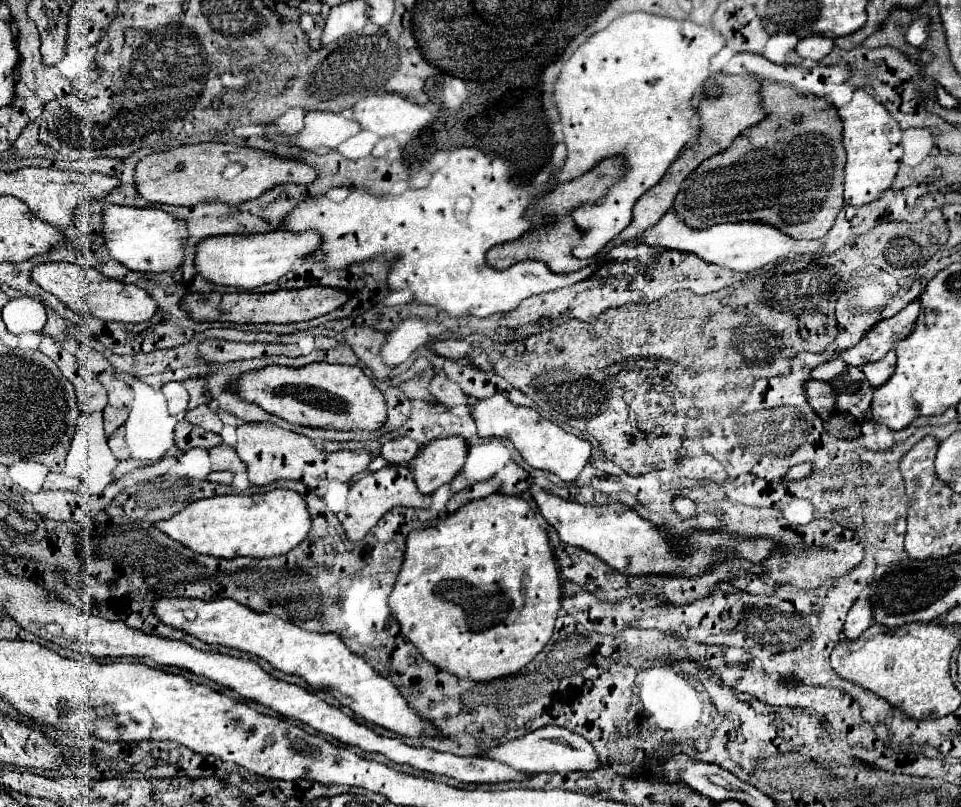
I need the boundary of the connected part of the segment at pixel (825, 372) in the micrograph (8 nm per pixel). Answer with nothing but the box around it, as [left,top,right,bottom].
[811,359,849,381]

